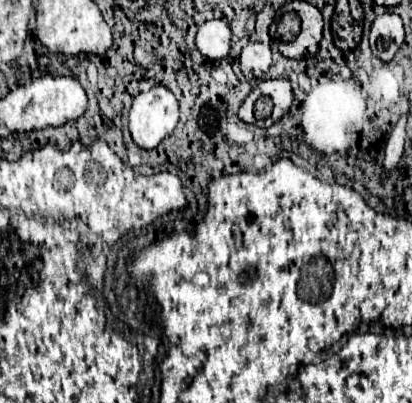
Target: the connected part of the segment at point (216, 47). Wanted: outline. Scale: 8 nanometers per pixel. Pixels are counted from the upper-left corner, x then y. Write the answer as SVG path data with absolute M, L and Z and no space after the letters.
M225 19L205 21L197 31L197 49L209 59L225 59L231 51L233 33Z

